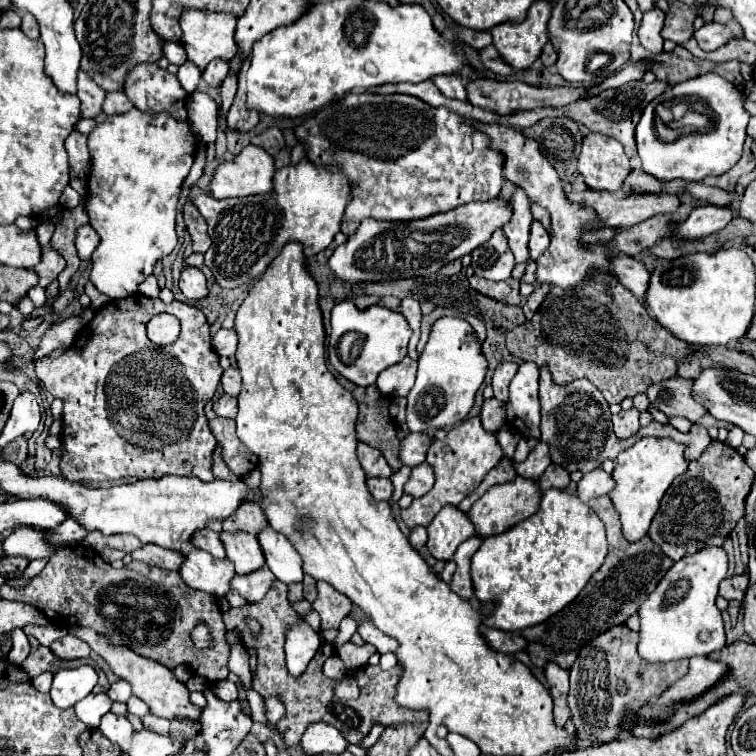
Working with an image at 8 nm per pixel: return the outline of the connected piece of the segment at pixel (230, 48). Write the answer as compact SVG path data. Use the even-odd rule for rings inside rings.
M188 10L182 16L182 46L186 48L188 60L202 70L214 58L232 60L234 50L234 28L236 16L218 12Z

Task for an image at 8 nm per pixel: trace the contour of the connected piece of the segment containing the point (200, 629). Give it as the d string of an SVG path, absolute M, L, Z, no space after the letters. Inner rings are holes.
M198 624L194 630L192 630L192 640L196 644L196 648L208 648L212 644L212 638L208 634L208 628L204 624Z

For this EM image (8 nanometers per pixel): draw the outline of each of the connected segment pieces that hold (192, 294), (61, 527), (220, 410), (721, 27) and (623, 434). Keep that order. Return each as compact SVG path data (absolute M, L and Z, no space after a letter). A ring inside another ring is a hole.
M184 266L178 286L180 286L182 294L188 300L200 300L200 298L204 298L208 294L208 290L206 290L206 276L202 274L202 270L198 270L194 266Z
M68 518L62 524L58 524L56 528L48 530L50 532L50 540L54 540L54 544L80 544L86 536L88 530L82 524L76 524L76 520Z
M224 394L220 400L214 402L214 412L216 416L222 416L222 418L236 418L236 412L238 412L236 398Z
M732 20L728 24L718 24L718 22L704 24L700 30L694 32L694 38L696 38L698 46L706 52L720 48L722 44L726 44L734 36L742 36L742 28L736 20Z
M636 408L630 410L622 410L620 414L612 416L612 424L614 424L614 432L618 438L630 438L640 430L640 412Z

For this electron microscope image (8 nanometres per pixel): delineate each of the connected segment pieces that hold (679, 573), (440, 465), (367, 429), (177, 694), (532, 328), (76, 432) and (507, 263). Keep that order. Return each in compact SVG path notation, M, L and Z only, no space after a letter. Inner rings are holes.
M720 546L702 548L678 560L660 580L656 590L642 602L638 654L648 662L670 662L692 656L706 656L726 646L720 610L716 608L718 584L726 578L728 554Z
M480 416L466 418L458 426L454 426L444 442L434 440L428 448L426 462L434 468L436 484L434 488L424 494L422 498L416 498L406 510L402 510L402 520L408 524L408 528L414 526L428 526L432 518L440 512L446 504L460 504L472 490L478 488L478 484L484 480L484 476L502 460L502 448L494 434L484 432Z
M338 378L338 382L344 388L348 388L358 402L358 408L360 408L360 414L356 420L358 440L378 448L384 454L384 458L388 460L390 468L398 470L402 466L402 462L398 458L400 438L396 436L396 426L388 412L390 398L380 394L380 390L374 384L362 388L344 378Z
M76 628L74 630L74 636L82 638L98 656L102 656L112 672L130 682L132 684L132 692L134 696L138 696L140 700L144 700L148 706L150 706L150 712L160 716L160 718L166 718L166 720L198 720L200 718L200 712L202 708L200 706L194 706L190 702L190 690L186 686L182 686L182 682L176 680L176 676L172 674L172 670L168 670L166 666L154 662L154 660L148 660L148 658L142 658L138 656L136 652L132 652L128 646L112 646L108 642L108 638L92 632L90 628Z
M590 274L586 282L576 288L552 288L542 306L536 310L534 318L522 326L516 326L506 336L508 350L522 358L536 362L538 366L548 364L556 384L568 384L578 378L588 378L608 400L608 404L622 402L626 396L636 396L646 392L650 384L668 380L678 376L678 364L692 352L694 344L684 344L684 340L676 340L672 332L664 332L656 320L652 320L640 300L628 292L616 278L608 274Z
M136 294L136 296L128 296L122 300L112 300L106 306L102 306L96 316L80 330L80 336L76 340L76 344L72 344L68 348L68 352L60 358L44 358L44 360L34 360L34 370L38 380L48 388L48 392L54 398L62 398L64 402L64 412L62 412L62 460L60 460L60 470L64 474L64 478L68 480L76 480L76 482L108 482L108 480L120 480L120 478L160 478L164 474L176 474L176 476L198 476L202 480L212 480L212 450L216 446L216 438L212 436L210 428L208 428L208 418L204 416L204 406L208 400L212 400L218 384L220 384L220 376L222 376L222 366L220 366L220 358L216 356L216 352L212 352L212 336L210 336L210 326L206 316L202 314L200 308L192 306L192 304L184 304L184 302L172 302L172 304L164 304L160 298L148 298L144 294ZM160 312L168 312L174 314L180 324L182 324L182 332L178 336L178 340L170 346L156 346L154 342L150 342L150 338L146 336L146 324L152 316L160 314Z
M496 230L492 234L492 238L484 244L484 246L478 246L474 252L472 252L472 268L476 272L476 276L482 276L486 280L506 280L510 278L510 272L514 268L516 260L512 260L512 252L508 252L508 240L504 240L504 232L502 230Z

